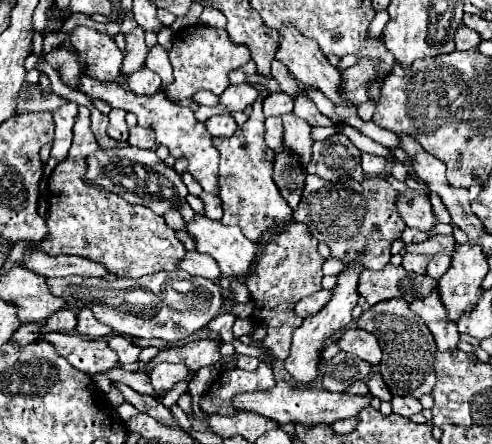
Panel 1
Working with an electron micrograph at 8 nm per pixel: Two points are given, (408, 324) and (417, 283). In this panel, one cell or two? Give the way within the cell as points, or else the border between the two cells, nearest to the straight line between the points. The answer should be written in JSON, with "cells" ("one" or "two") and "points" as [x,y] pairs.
{"cells":"two","points":[[367,306],[375,306],[376,304],[378,304],[378,302],[388,301],[394,298],[404,299],[406,302],[409,303]]}

